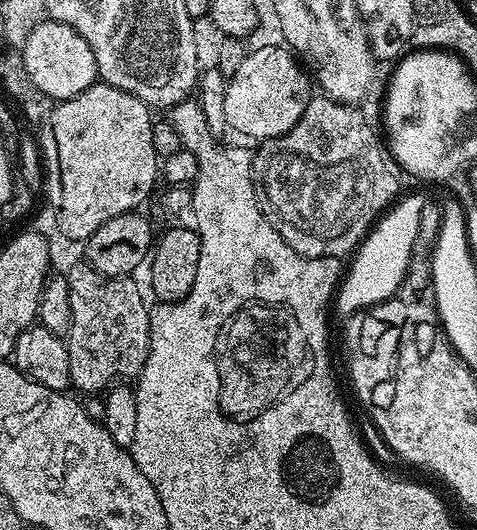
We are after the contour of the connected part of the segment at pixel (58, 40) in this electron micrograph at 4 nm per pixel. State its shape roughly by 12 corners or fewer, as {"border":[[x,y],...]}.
{"border":[[43,19],[26,38],[22,67],[53,101],[97,83],[82,34]]}

